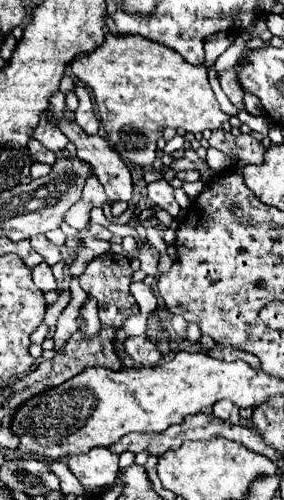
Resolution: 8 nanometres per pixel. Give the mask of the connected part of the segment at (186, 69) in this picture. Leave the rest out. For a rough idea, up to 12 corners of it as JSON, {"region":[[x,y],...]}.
{"region":[[145,37],[75,59],[113,149],[153,165],[165,127],[203,133],[207,67]]}

